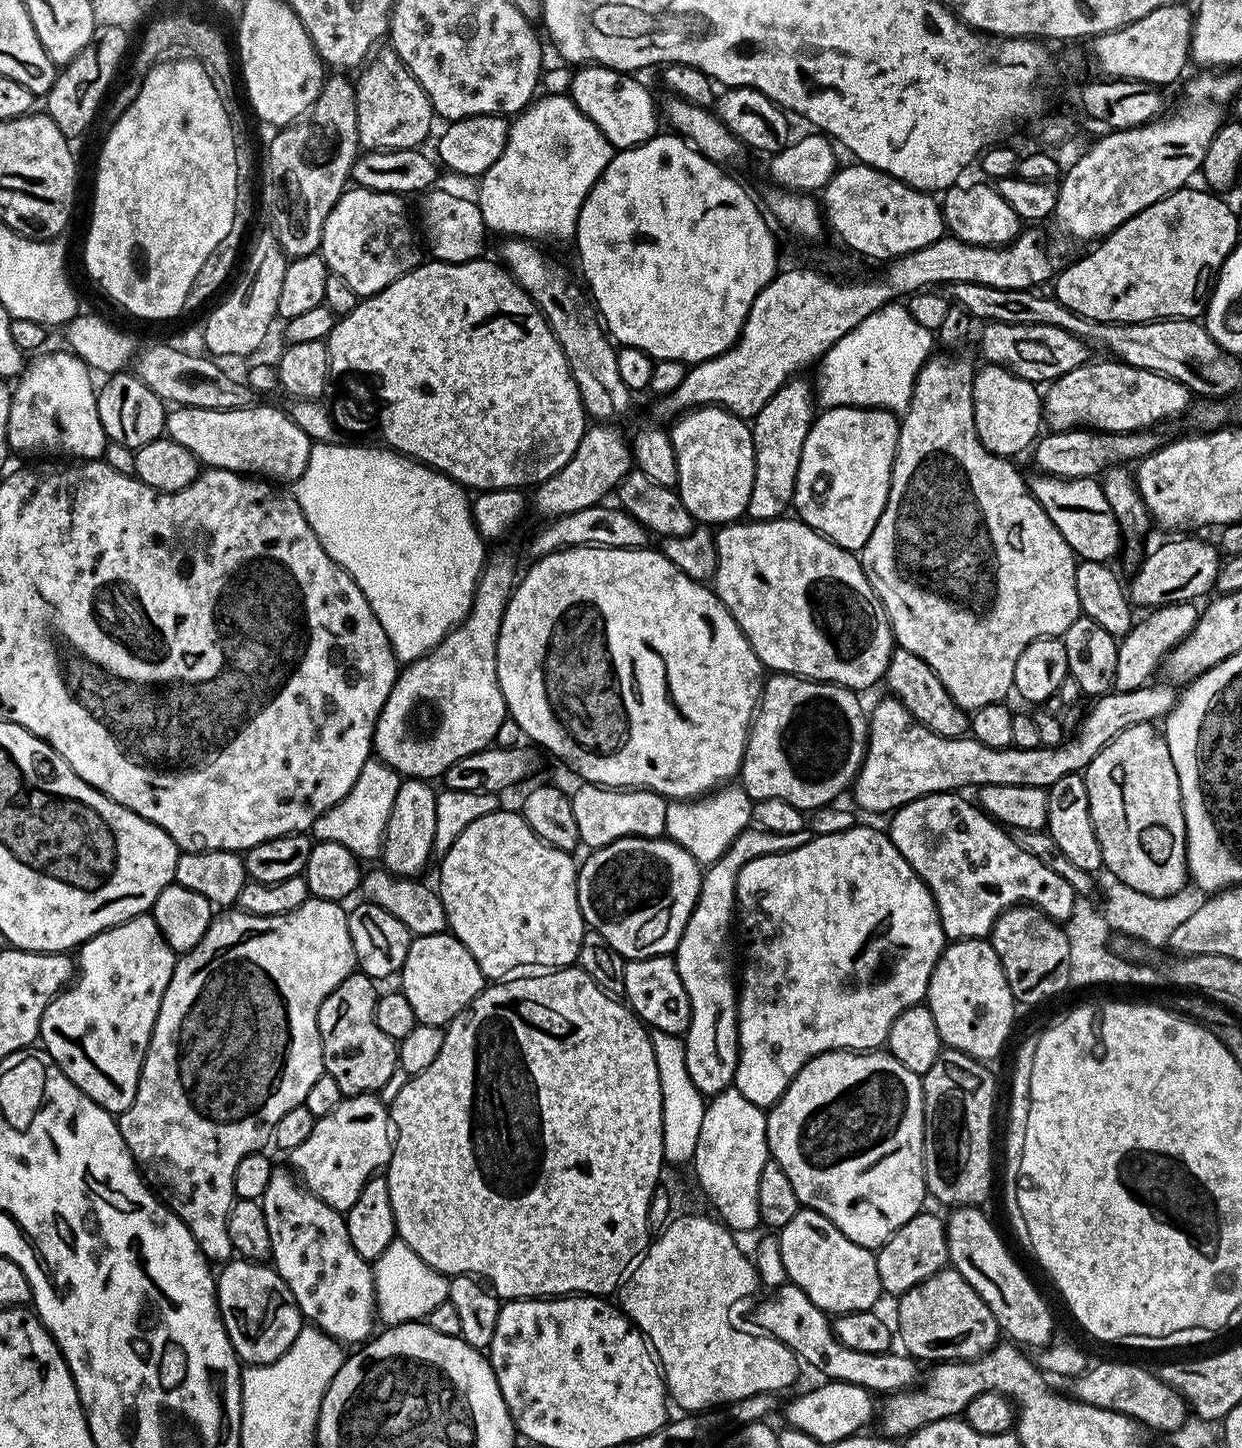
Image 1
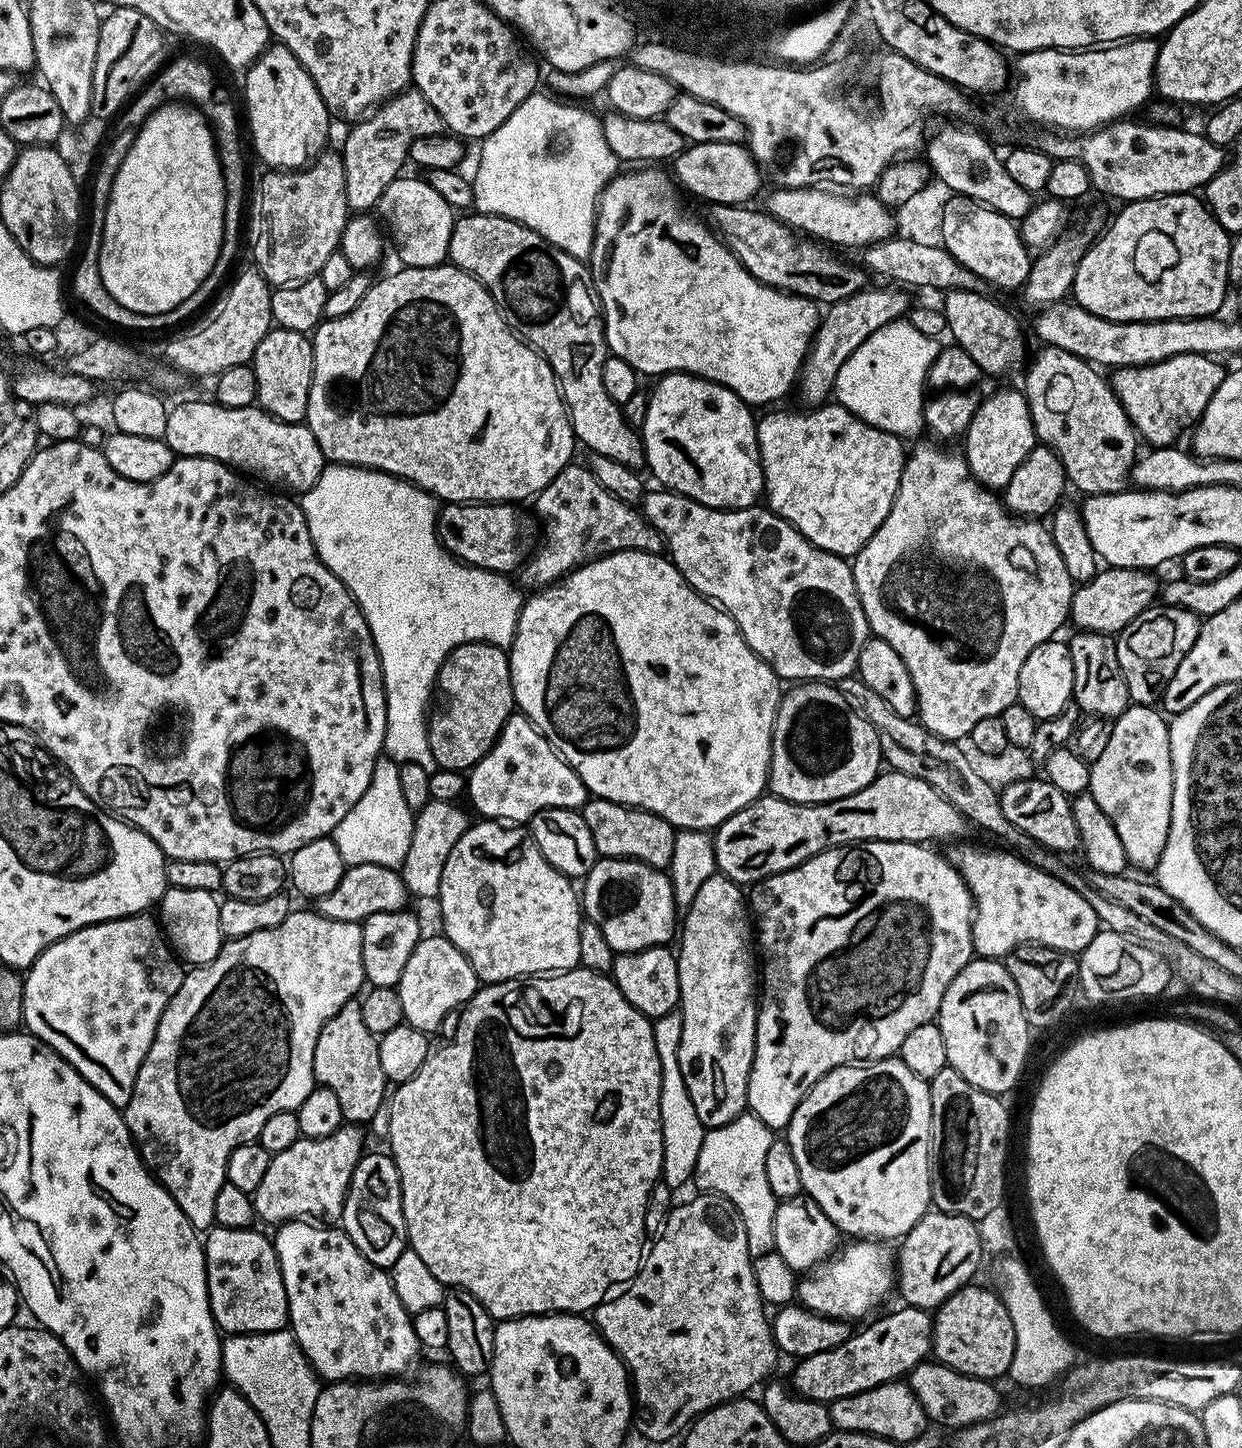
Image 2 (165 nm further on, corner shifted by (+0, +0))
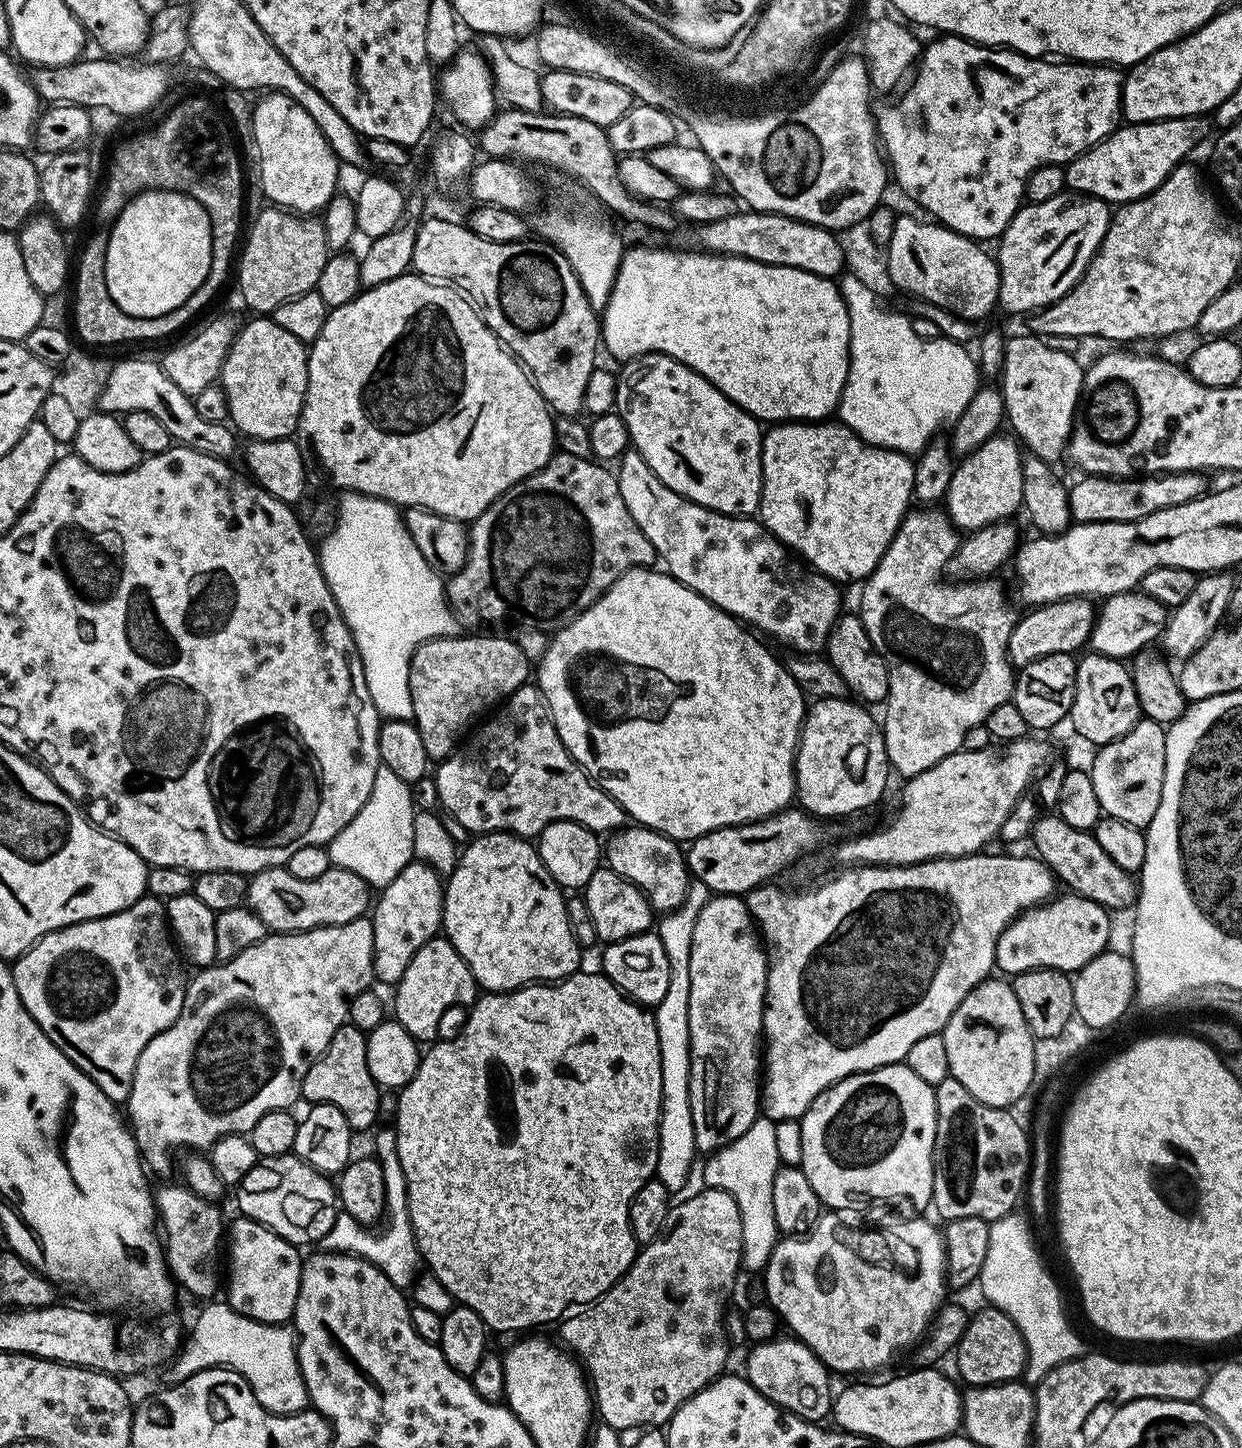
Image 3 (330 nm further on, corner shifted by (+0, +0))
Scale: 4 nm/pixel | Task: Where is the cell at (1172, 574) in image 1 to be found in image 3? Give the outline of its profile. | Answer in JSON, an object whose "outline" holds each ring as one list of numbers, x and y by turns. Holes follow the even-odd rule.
{"outline":[[1069,598,1055,600,1052,604,1033,607,1024,617,1017,619,1012,625,1012,633,1008,639,1008,662,1017,669,1025,668,1038,658,1046,658,1059,652,1075,653,1089,643,1094,623,1093,601,1088,598]]}

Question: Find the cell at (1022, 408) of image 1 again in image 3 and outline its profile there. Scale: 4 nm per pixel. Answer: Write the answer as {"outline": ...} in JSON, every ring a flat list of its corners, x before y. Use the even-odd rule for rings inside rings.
{"outline":[[997,434,982,446,967,453,952,469,952,477,942,504,957,529,977,530,1015,517,1016,507,1023,505,1022,448,1011,435],[1012,440,1013,441,1012,441],[1021,450,1021,452,1020,452],[945,504,945,506,944,506],[948,507,948,508,947,508]]}

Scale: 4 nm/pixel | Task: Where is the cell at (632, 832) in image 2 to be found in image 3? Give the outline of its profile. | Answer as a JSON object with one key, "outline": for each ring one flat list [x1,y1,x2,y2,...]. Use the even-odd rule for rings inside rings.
{"outline":[[621,827,607,837,608,844,606,840,606,847,602,852,607,867,615,870,618,875,626,878,634,886,638,886,648,900,653,913,663,914,680,908,690,883,690,873,681,845,653,828,628,827]]}

